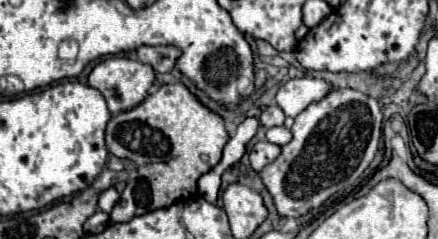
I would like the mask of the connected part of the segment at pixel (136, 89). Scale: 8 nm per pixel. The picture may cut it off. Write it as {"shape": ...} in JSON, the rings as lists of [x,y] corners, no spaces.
{"shape":[[[108,58],[104,62],[100,62],[88,76],[88,86],[96,88],[106,104],[112,116],[124,112],[124,110],[132,110],[138,104],[142,104],[142,100],[146,100],[150,88],[154,86],[156,74],[148,64],[142,64],[140,60],[132,60],[132,58]]]}

